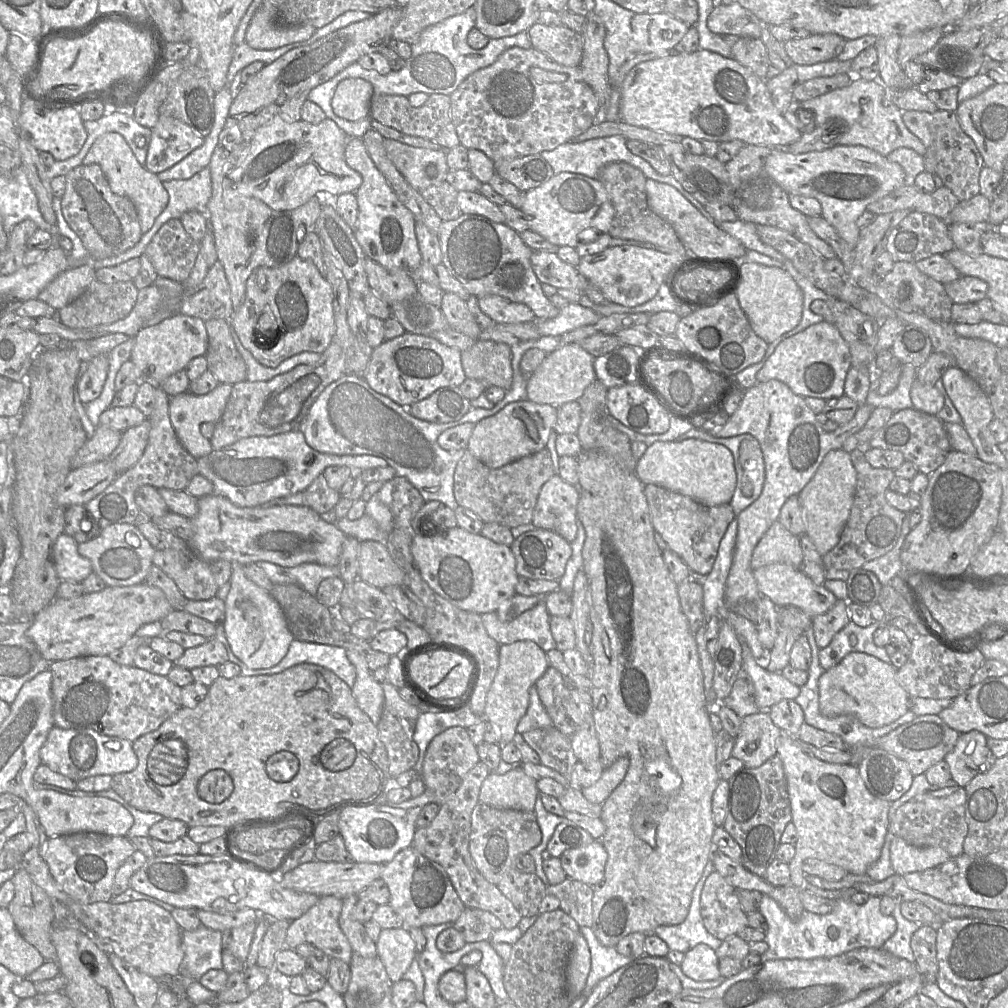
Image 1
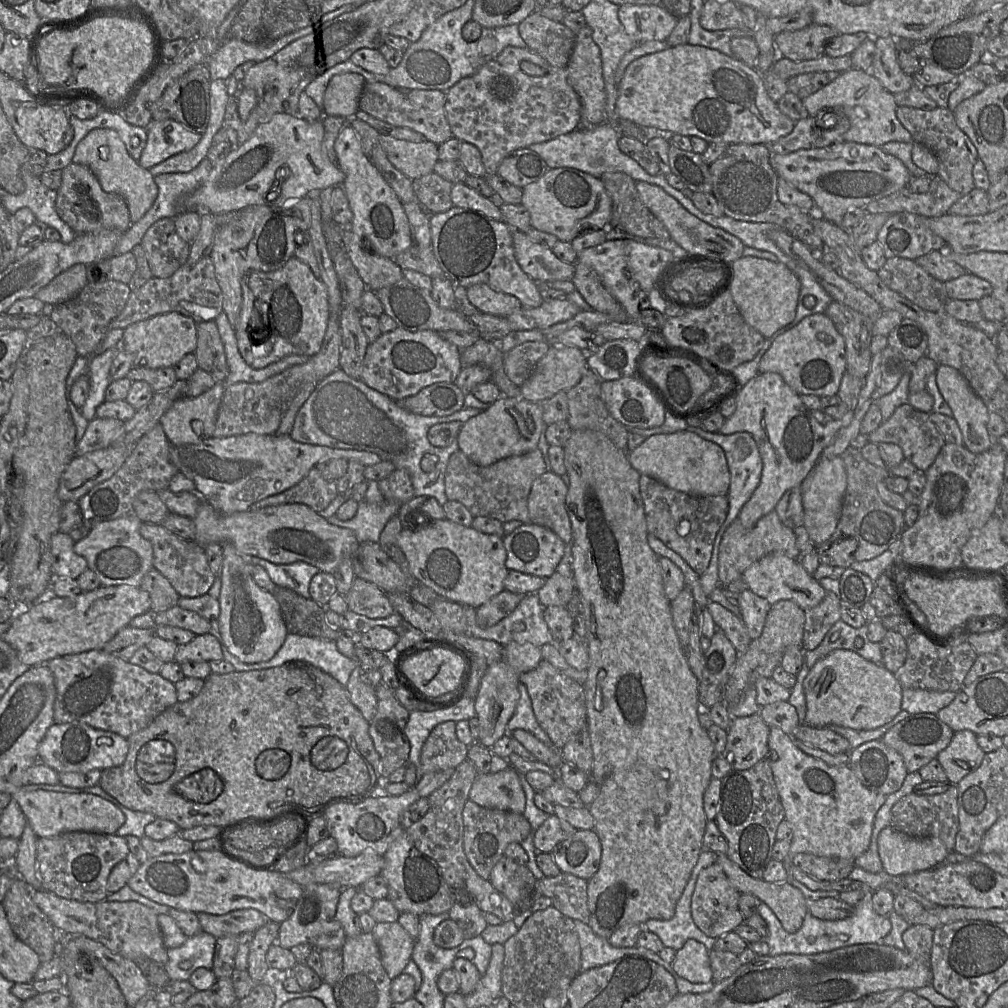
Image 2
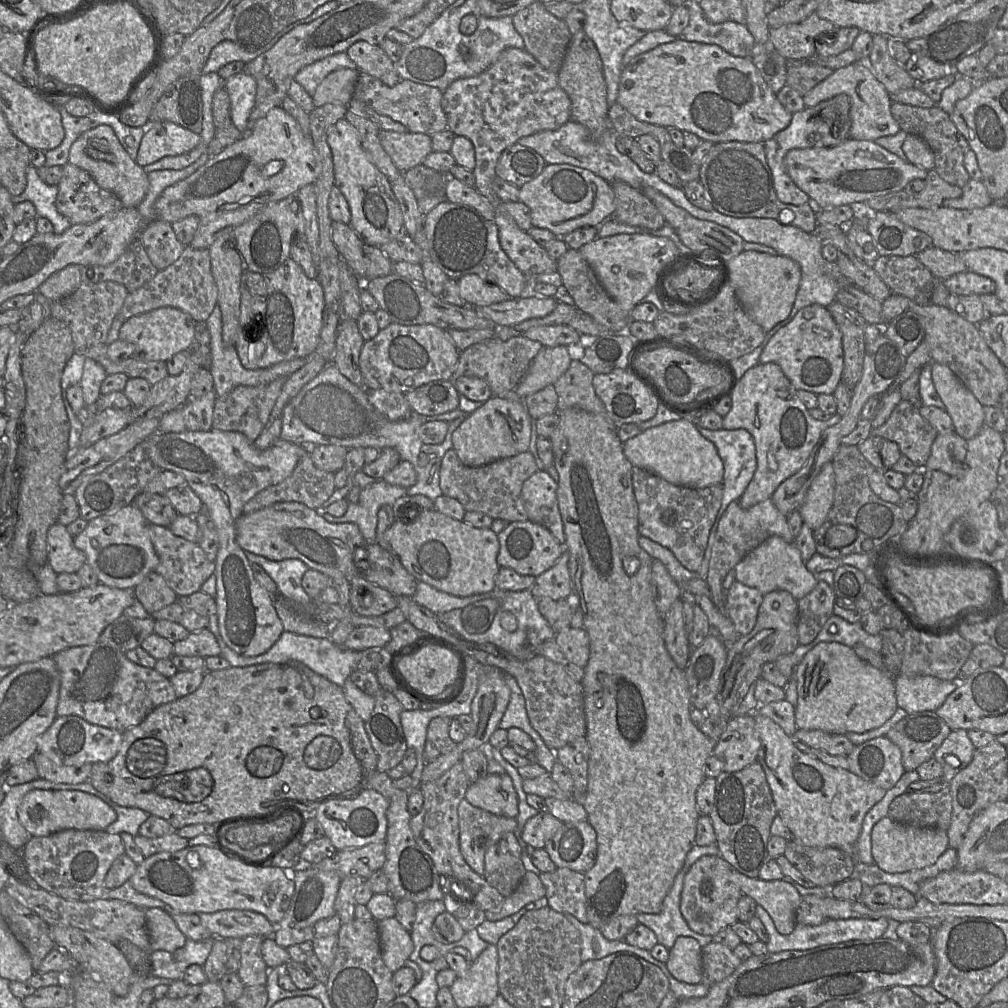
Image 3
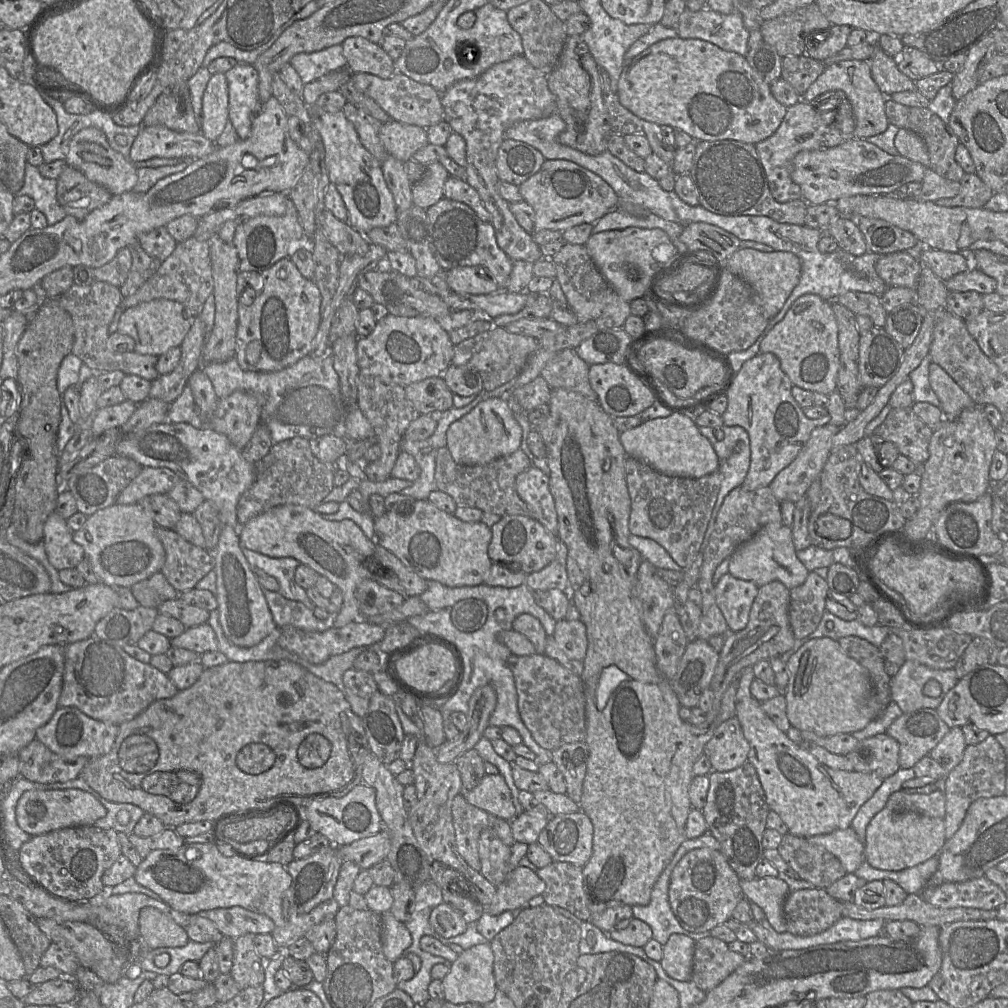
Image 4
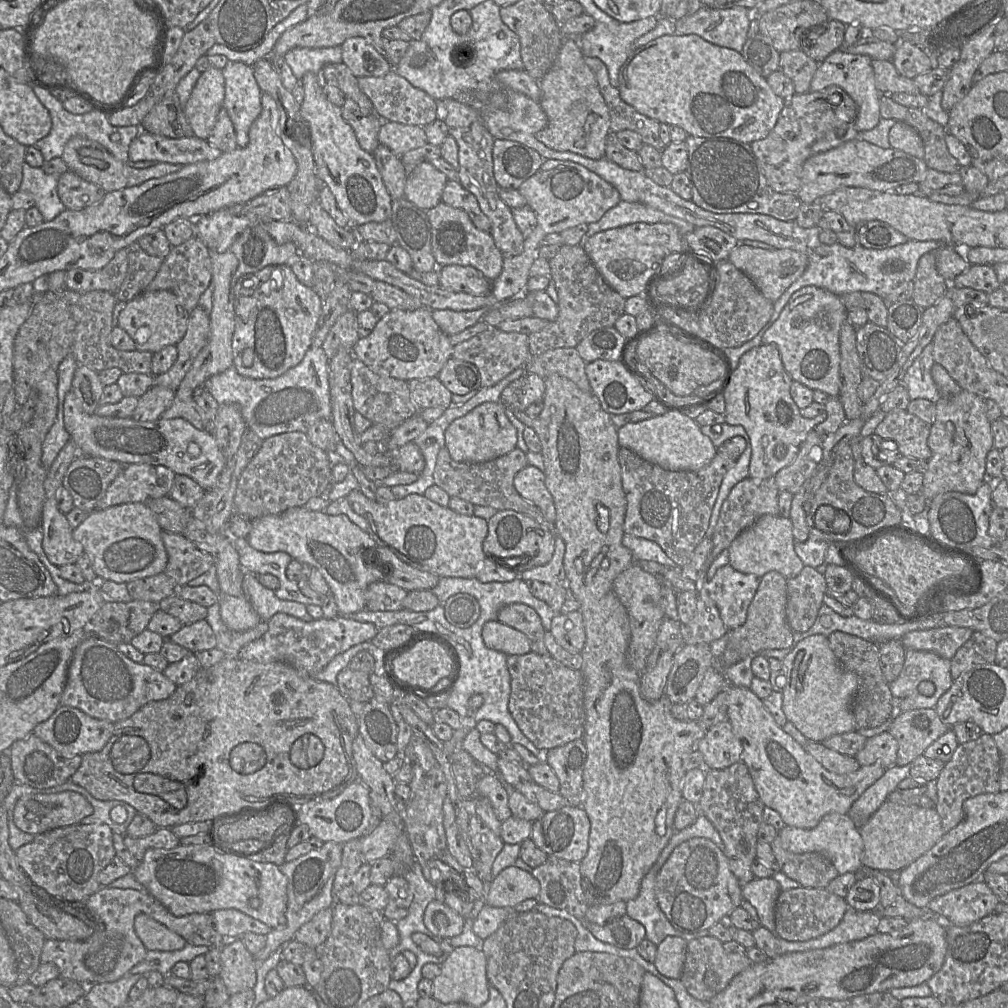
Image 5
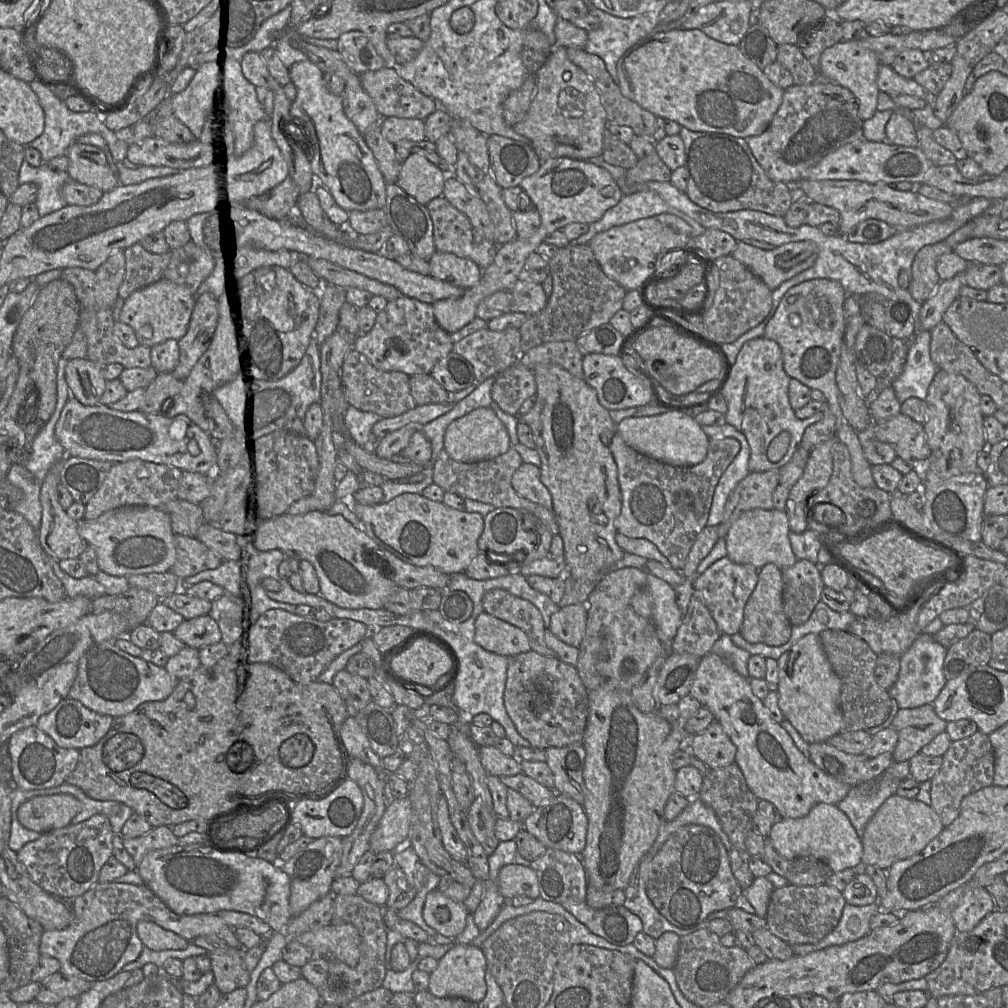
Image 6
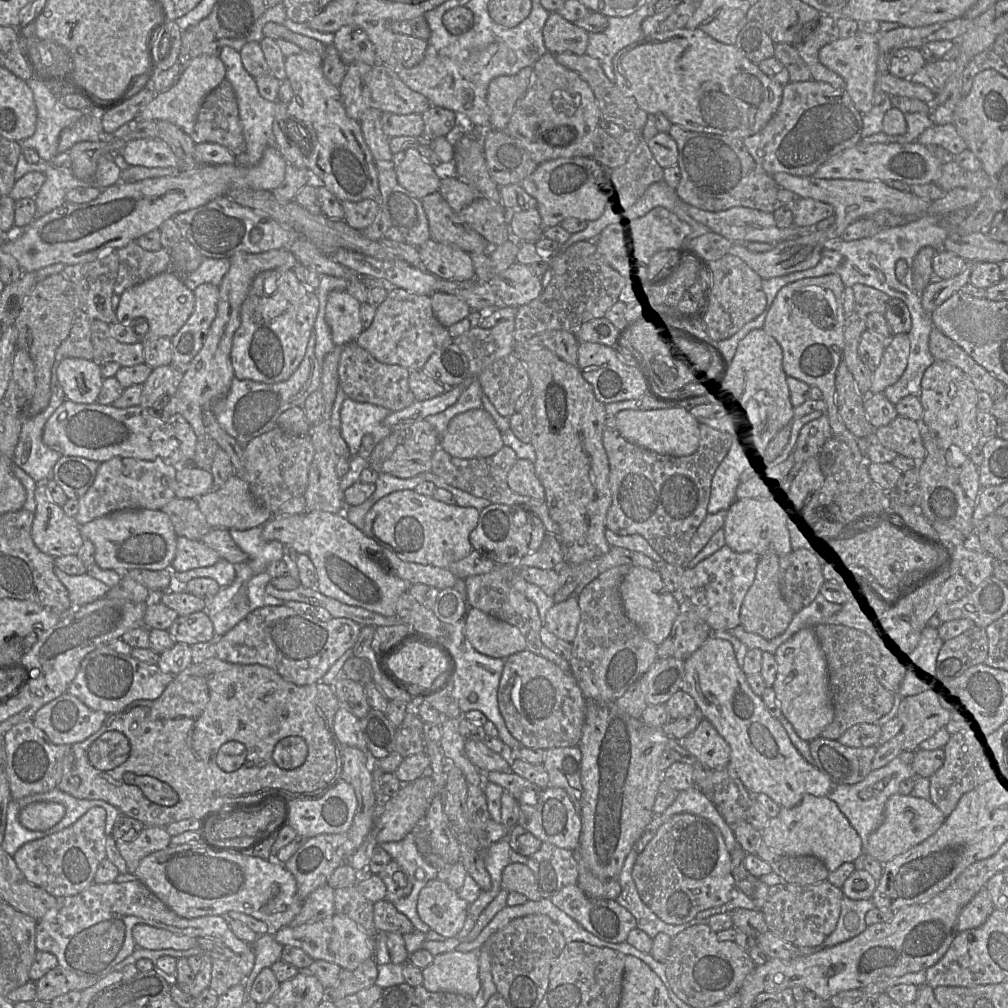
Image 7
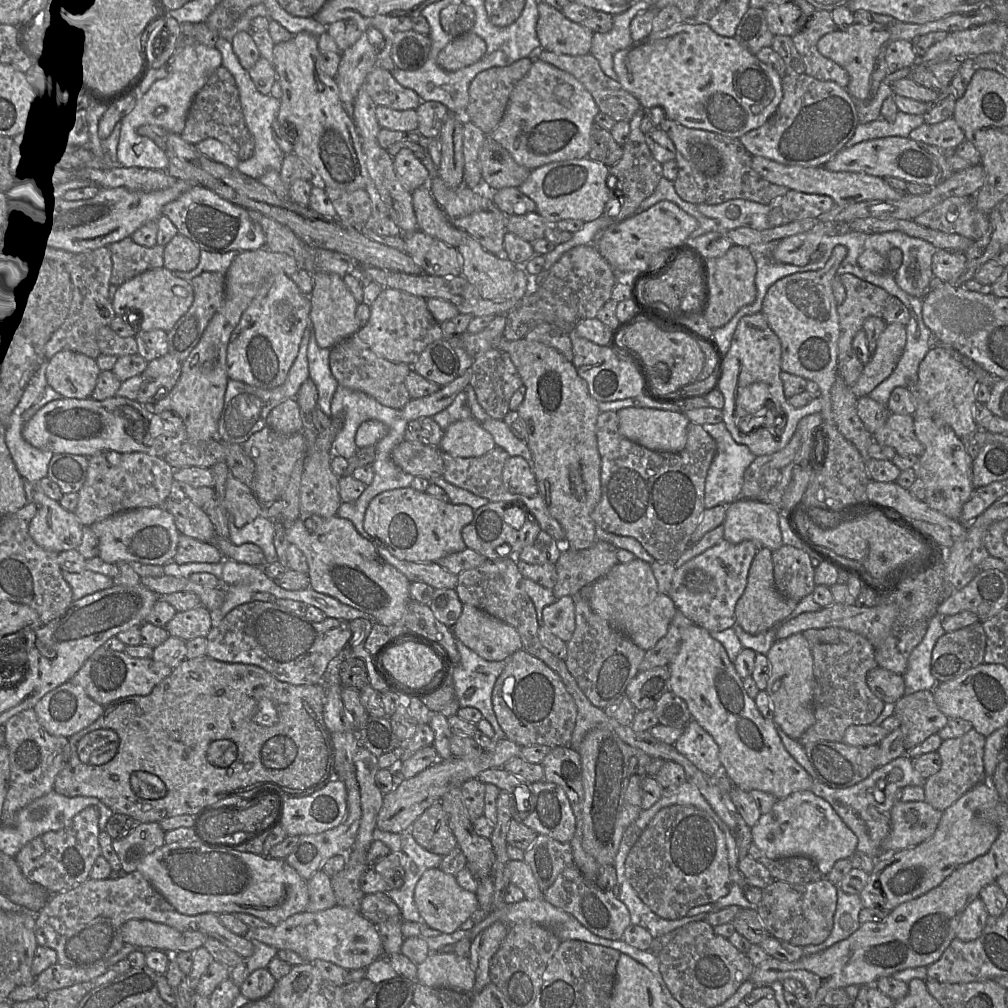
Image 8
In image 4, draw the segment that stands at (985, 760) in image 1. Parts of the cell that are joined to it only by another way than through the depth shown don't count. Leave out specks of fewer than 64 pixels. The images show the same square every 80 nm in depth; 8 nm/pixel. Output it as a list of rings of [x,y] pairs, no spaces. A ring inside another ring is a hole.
[[[961,727],[951,728],[943,739],[929,752],[947,774],[962,760],[967,744]]]

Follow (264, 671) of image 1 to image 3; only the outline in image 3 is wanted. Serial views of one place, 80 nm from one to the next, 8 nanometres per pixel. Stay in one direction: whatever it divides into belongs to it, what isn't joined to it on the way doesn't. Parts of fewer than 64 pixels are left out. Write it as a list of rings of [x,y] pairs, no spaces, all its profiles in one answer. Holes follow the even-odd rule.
[[[217,613],[209,617],[208,629],[213,633],[218,642],[221,650],[220,656],[224,657],[232,667],[245,667],[264,663],[300,663],[342,688],[351,672],[356,669],[360,659],[360,651],[348,650],[342,646],[337,646],[329,638],[308,637],[286,632],[285,630],[265,653],[253,657],[244,657],[234,652],[223,641],[218,628]]]

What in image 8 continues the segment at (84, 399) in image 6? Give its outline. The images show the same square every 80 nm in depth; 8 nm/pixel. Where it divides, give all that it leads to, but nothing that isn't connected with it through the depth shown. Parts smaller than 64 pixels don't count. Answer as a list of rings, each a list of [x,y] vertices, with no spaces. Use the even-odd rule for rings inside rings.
[[[60,351],[47,360],[46,381],[63,398],[91,397],[99,373],[96,359],[72,351]]]

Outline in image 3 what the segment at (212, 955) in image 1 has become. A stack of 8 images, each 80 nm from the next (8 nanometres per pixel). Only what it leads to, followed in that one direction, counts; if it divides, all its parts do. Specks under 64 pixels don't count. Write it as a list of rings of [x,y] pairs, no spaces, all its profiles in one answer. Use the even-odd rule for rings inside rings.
[[[214,938],[202,941],[187,939],[185,945],[173,952],[164,950],[151,951],[151,975],[170,980],[183,979],[186,968],[192,964],[203,966],[206,962]]]

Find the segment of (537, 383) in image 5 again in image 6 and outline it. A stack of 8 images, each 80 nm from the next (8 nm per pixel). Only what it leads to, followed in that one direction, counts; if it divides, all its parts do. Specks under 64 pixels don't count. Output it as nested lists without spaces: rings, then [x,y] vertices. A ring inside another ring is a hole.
[[[517,363],[496,377],[491,388],[491,397],[501,410],[517,415],[525,400],[534,397],[537,385],[533,371]]]

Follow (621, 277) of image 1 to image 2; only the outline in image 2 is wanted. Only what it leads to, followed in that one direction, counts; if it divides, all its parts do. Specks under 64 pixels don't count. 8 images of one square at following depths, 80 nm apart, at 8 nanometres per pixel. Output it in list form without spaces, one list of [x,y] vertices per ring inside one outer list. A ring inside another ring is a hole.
[[[630,239],[606,240],[605,242],[586,248],[577,254],[577,262],[592,269],[604,288],[621,305],[627,320],[636,321],[640,313],[640,303],[675,261],[673,252],[647,245]]]

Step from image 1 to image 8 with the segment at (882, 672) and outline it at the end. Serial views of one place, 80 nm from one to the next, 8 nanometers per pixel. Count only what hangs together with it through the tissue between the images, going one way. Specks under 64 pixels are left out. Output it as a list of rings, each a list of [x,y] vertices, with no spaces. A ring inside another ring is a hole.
[[[802,633],[776,640],[766,657],[769,661],[769,677],[765,691],[771,701],[773,722],[790,738],[799,740],[805,731],[815,723],[813,710],[815,677],[813,656],[808,641]]]

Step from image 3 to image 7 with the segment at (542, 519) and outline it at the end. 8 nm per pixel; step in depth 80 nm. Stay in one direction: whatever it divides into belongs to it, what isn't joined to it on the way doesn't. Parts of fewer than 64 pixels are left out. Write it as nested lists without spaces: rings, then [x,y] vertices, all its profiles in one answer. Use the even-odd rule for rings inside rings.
[[[518,459],[507,475],[509,488],[522,496],[545,501],[545,489],[537,478],[534,463]]]

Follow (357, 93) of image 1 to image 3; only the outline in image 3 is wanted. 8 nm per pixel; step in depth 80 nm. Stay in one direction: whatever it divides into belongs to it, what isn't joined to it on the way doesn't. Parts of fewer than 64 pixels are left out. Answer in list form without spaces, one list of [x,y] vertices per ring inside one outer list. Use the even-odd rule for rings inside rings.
[[[343,68],[328,74],[312,95],[314,106],[321,107],[327,103],[348,106],[354,96],[359,73],[358,70]]]

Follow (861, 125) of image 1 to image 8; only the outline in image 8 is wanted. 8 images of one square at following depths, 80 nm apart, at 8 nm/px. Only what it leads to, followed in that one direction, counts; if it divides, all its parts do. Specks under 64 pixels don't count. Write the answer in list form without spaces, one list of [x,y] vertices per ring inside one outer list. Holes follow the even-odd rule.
[[[877,22],[867,25],[854,23],[846,30],[836,30],[824,35],[817,47],[821,55],[847,71],[850,81],[846,89],[854,101],[867,101],[870,100],[870,81],[875,61],[889,41],[889,27]]]

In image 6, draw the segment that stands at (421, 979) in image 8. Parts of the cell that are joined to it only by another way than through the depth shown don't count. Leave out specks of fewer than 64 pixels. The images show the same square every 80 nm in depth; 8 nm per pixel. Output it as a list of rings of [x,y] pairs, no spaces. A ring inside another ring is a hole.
[[[456,944],[438,961],[436,969],[429,974],[428,991],[439,998],[462,998],[478,1004],[484,999],[487,992],[485,982],[486,969],[486,957],[481,947],[476,947],[472,944]]]

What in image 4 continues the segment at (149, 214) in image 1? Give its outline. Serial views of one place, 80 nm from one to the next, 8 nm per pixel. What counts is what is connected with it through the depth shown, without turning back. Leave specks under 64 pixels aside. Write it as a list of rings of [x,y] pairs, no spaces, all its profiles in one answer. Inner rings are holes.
[[[94,127],[85,128],[72,137],[65,162],[81,171],[90,181],[106,188],[112,195],[133,191],[138,180],[138,169],[134,163],[115,151],[105,133]]]

